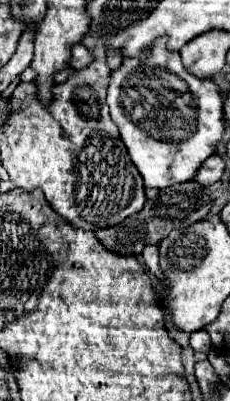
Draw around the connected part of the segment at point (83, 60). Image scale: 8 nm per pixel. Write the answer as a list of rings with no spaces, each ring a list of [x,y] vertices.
[[[83,43],[73,45],[73,49],[71,49],[71,67],[81,69],[81,67],[87,67],[91,61],[93,61],[93,53],[91,53],[89,47],[85,47]]]

